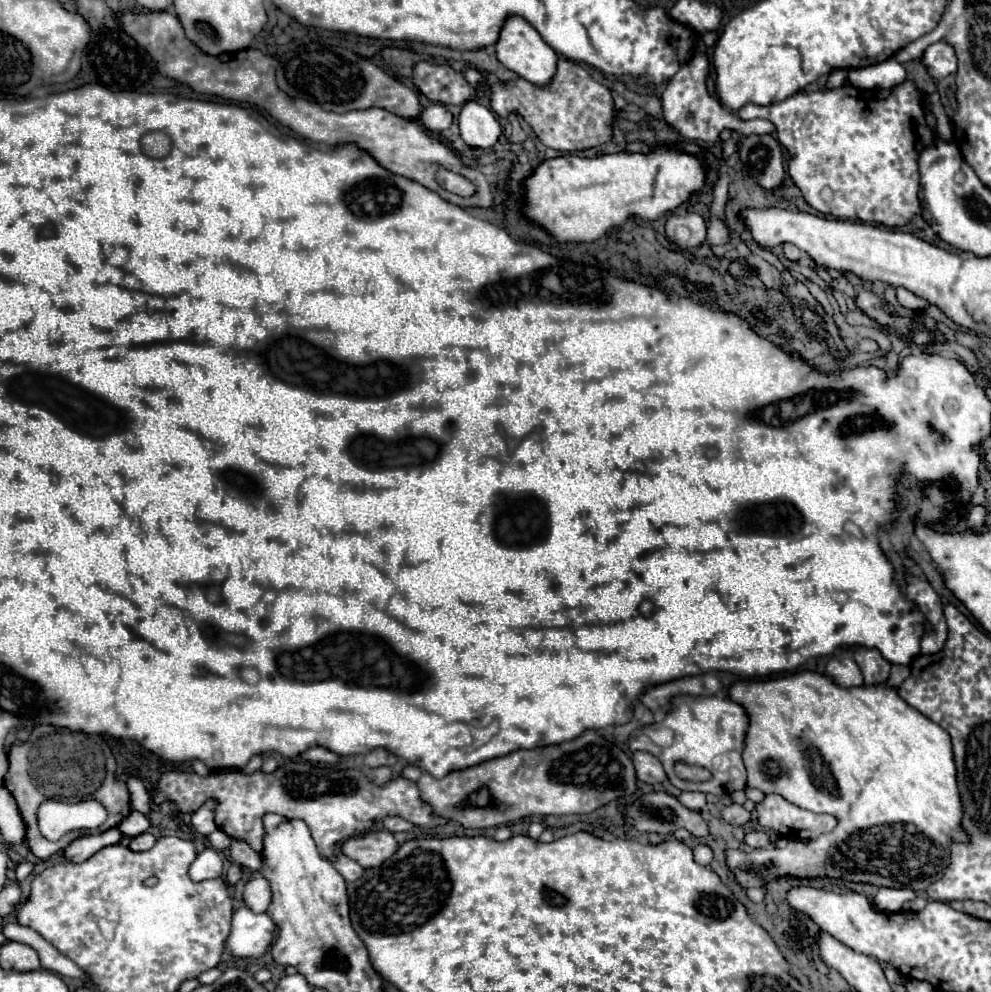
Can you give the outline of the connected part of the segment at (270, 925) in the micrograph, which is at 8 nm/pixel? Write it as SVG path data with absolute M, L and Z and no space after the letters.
M250 908L248 912L234 912L232 916L232 932L226 940L228 948L238 958L258 958L262 956L274 940L274 922L268 914L254 914Z

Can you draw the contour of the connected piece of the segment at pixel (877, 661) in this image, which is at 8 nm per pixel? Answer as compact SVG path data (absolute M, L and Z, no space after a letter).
M856 648L854 660L860 666L864 674L864 686L876 686L884 684L890 676L890 664L880 656L878 650L868 650L868 648Z

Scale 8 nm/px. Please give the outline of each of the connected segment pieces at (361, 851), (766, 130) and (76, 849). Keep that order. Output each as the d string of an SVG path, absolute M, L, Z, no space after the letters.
M374 830L374 832L368 832L364 836L346 840L342 844L342 852L348 858L356 860L364 868L376 868L376 866L384 864L398 850L398 846L400 844L396 842L392 832Z
M696 54L688 64L684 64L678 74L668 82L664 94L662 94L662 108L664 108L664 118L666 122L680 132L686 138L694 138L694 140L704 140L704 142L716 142L720 130L730 128L736 130L742 136L750 136L750 134L772 134L776 128L770 120L764 118L756 118L756 120L740 120L738 116L730 114L726 108L722 108L718 104L716 98L712 98L706 90L706 78L710 74L710 60L708 54Z
M110 828L102 834L90 834L90 836L82 836L78 840L74 840L66 850L64 856L70 862L84 862L90 856L94 856L98 850L102 850L104 846L110 844L118 844L122 838L122 832L118 828Z

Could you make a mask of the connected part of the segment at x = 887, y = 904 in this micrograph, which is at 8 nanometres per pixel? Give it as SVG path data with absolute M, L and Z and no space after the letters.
M880 888L878 894L872 898L872 904L882 912L900 912L902 904L908 900L914 900L916 894L908 888Z

